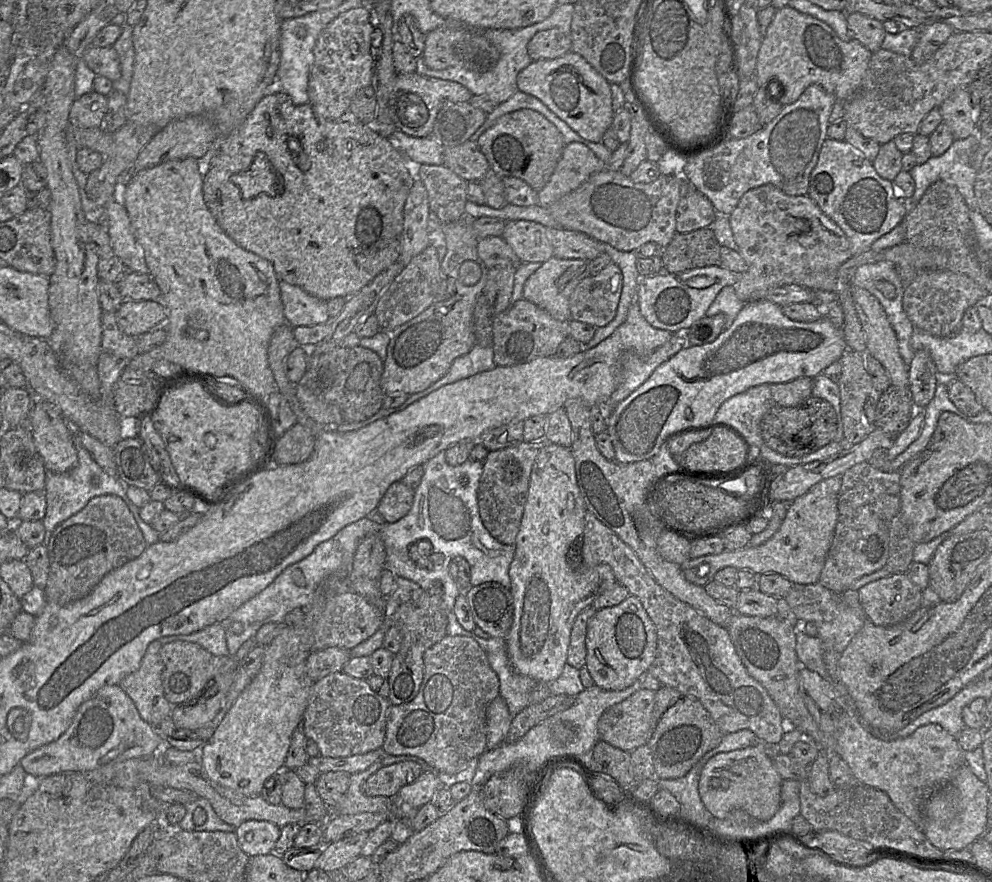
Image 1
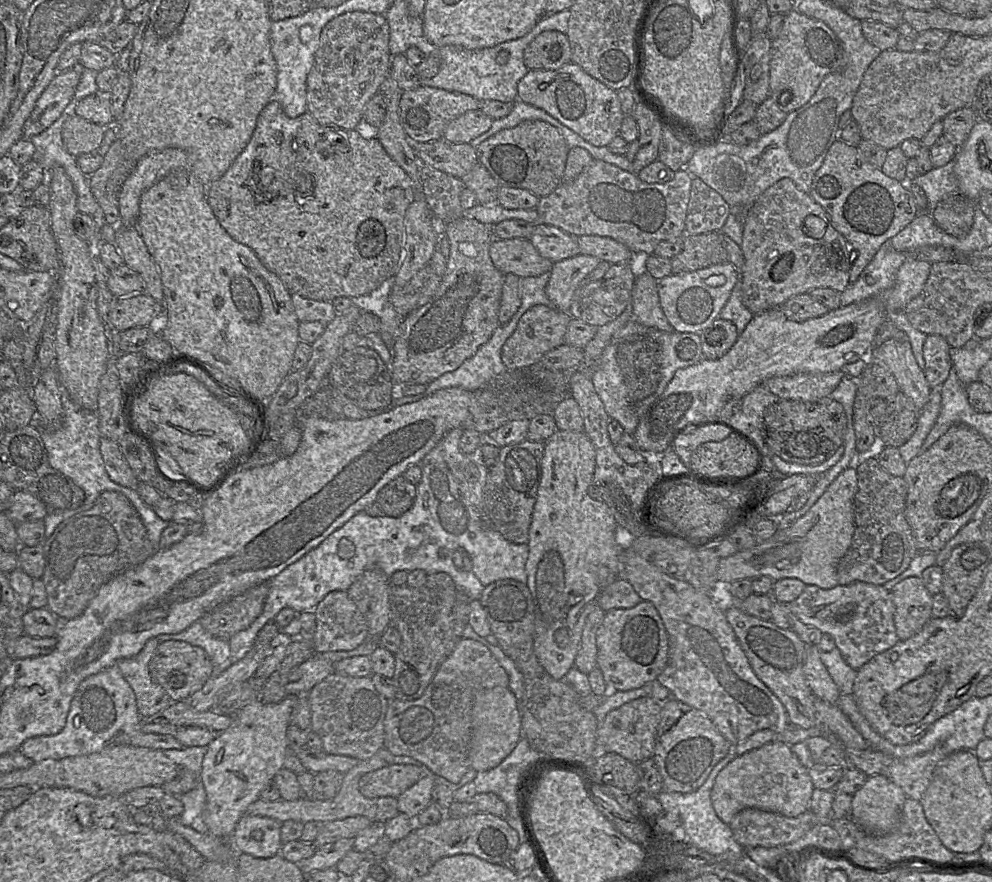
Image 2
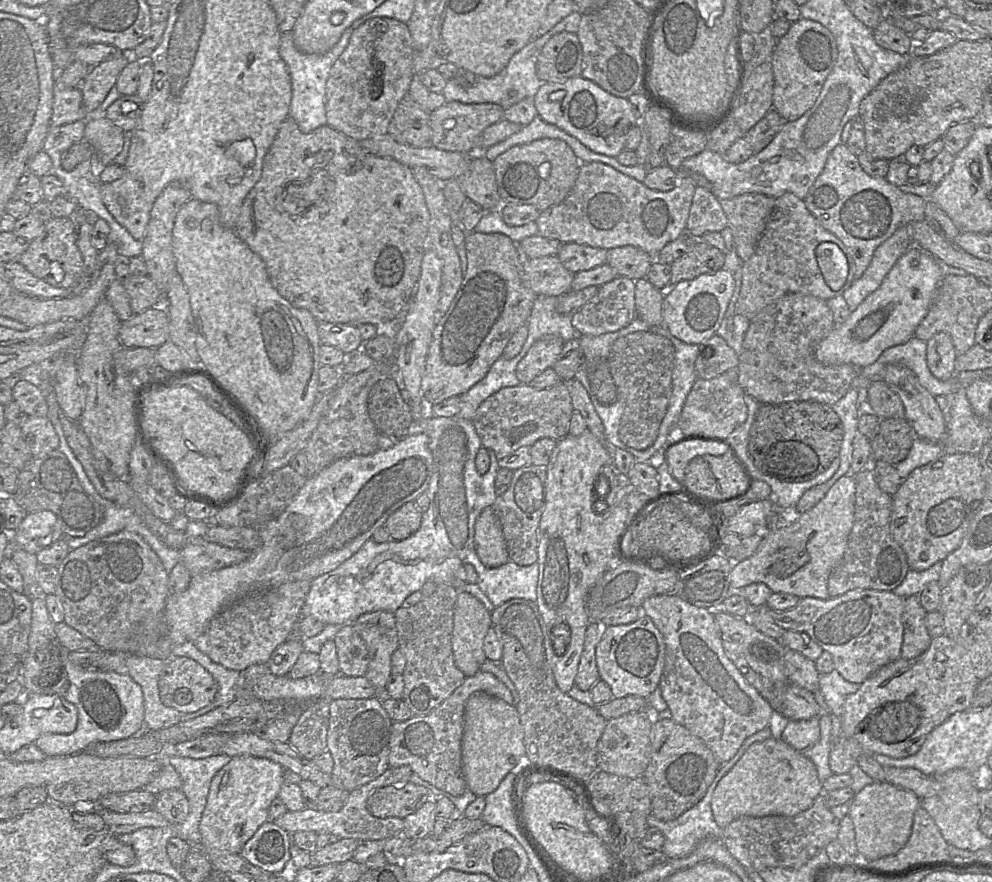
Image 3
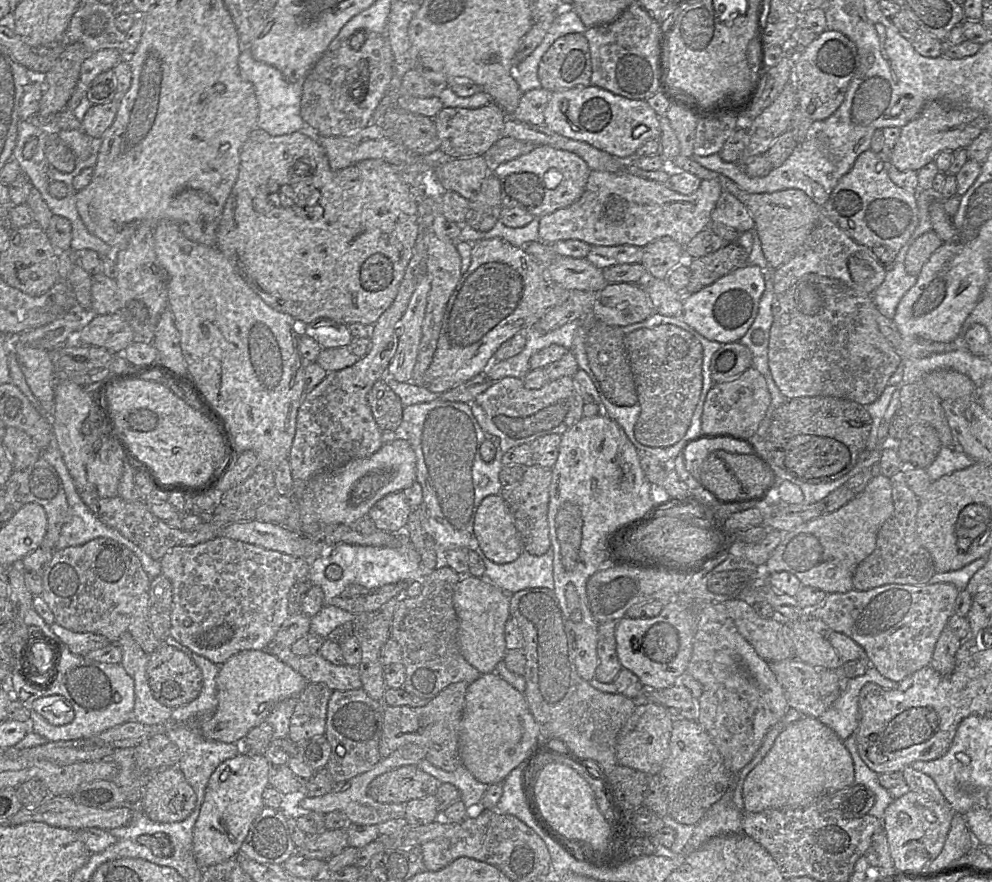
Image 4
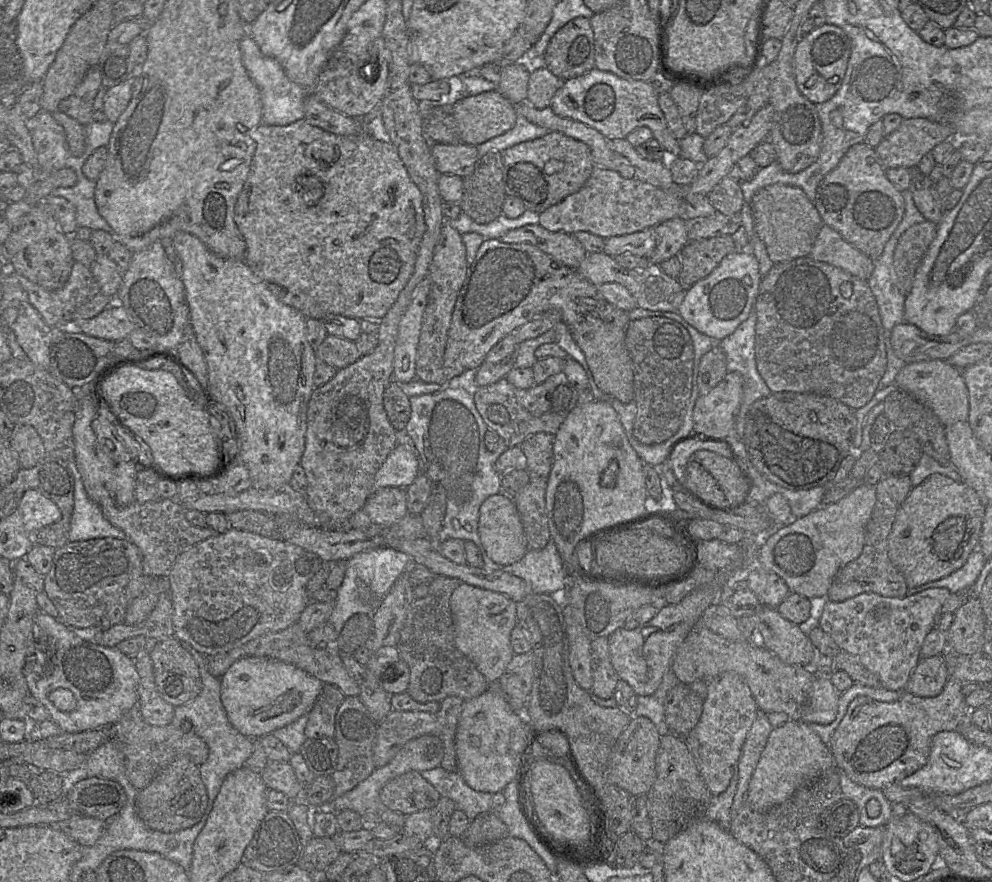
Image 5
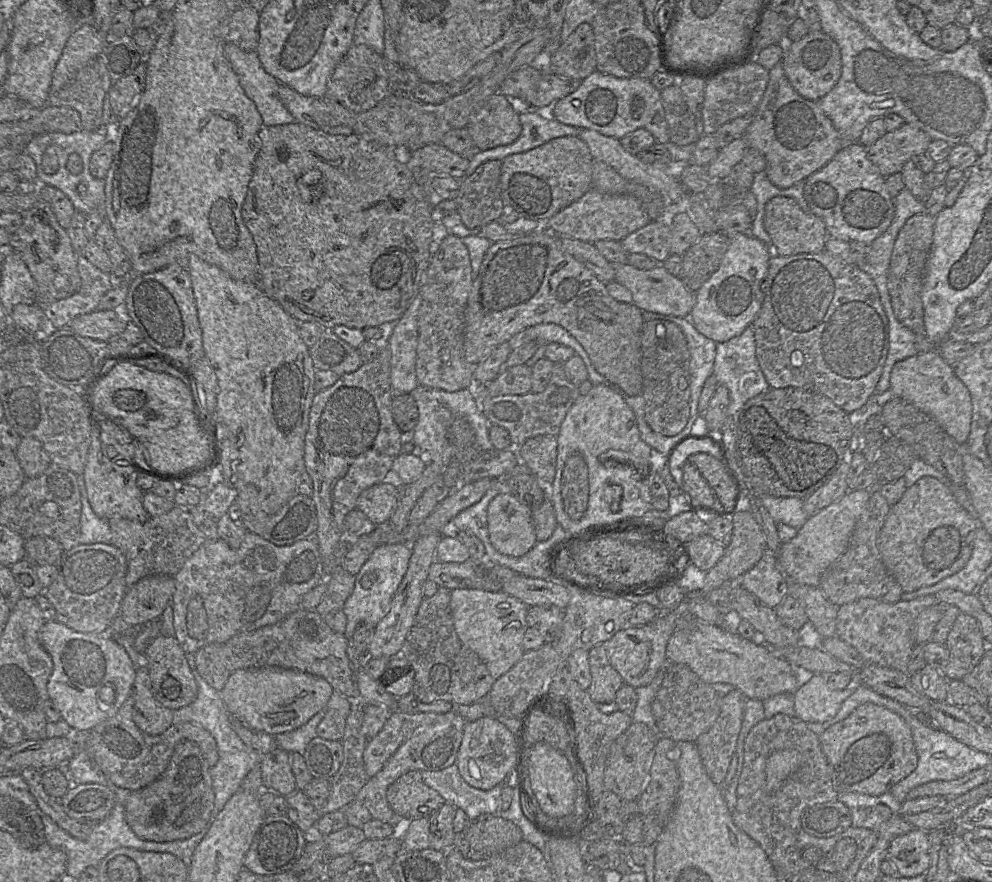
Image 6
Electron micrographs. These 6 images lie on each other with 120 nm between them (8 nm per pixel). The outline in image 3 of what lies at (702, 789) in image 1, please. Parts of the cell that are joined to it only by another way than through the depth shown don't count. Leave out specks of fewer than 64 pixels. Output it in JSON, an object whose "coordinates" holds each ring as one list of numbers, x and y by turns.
{"coordinates":[[781,739,755,743,719,781,714,789,711,809,723,830,740,817,794,817,808,810,823,794,816,767,803,753]]}

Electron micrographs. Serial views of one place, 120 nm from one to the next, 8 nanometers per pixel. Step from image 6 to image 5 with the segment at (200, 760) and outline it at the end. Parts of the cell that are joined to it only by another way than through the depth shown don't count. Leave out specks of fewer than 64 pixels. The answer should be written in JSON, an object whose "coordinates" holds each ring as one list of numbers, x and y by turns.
{"coordinates":[[188,755,177,756,145,788,137,791,135,806,139,818,153,831,175,834,196,826,208,807,199,766]]}

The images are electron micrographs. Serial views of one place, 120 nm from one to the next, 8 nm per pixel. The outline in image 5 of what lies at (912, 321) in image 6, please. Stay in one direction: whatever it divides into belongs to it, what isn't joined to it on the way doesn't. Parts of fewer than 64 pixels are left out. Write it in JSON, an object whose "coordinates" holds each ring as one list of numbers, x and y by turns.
{"coordinates":[[924,220,905,230,898,239,892,266,896,275,896,286,904,295,904,304,912,288,920,262,936,234,936,224]]}

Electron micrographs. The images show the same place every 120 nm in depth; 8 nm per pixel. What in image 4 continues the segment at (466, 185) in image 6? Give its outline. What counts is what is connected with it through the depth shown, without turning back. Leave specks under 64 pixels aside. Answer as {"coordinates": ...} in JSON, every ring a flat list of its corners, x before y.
{"coordinates":[[490,174,483,181,476,199,471,203,472,211,468,225,482,233,491,230,499,221,502,203,501,181]]}

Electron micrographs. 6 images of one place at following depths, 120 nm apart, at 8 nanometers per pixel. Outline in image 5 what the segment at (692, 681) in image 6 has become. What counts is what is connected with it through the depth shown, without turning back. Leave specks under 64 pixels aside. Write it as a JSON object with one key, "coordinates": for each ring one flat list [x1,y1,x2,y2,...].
{"coordinates":[[678,683,664,701,665,723,669,730,685,738,699,723,704,700,689,686]]}

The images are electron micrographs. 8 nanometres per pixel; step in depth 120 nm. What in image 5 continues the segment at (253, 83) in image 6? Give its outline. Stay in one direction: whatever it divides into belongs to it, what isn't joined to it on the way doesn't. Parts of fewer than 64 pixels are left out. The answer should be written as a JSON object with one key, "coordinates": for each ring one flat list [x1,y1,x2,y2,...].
{"coordinates":[[247,27,247,35,240,41,240,51,241,51,241,56,242,56,242,63,249,75,249,77,252,79,252,81,255,83,255,85,257,86,257,88,259,89,260,95,261,95,261,101,262,101,262,121,264,124,266,125,271,125,271,126,285,126,285,125,289,125,292,124,294,122,297,122,299,120,304,119,304,100,305,97,308,93,307,90,305,90,303,87,299,86,298,84,292,82,287,75,285,74,283,68,281,67,281,65,273,58,267,57,265,56,260,48,258,47,258,45,256,44,256,42,253,40,253,38,248,34,248,27]]}

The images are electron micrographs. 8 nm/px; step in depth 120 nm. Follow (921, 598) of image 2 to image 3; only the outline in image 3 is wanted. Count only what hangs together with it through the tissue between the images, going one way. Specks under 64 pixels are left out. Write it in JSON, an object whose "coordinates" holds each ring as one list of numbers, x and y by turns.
{"coordinates":[[920,595,905,598,902,621,904,625,901,657,913,658,925,652,932,641,926,626,927,611,921,604]]}

